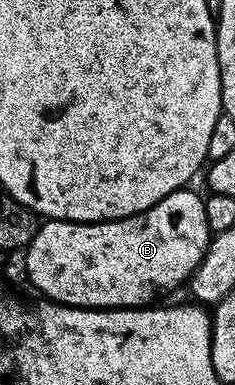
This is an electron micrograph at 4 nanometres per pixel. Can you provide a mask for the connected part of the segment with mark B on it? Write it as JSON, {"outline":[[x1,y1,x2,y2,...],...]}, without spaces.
{"outline":[[186,187,167,195,167,199,159,199,155,207,143,211,139,215,131,215,127,219,118,221,96,221,95,223,83,223,82,221,50,221,38,224,35,239,23,251,25,257,25,273,29,276,29,281,41,292,42,298,48,299,58,305,74,305,80,309,139,309,149,307,154,304,156,297,161,297,164,293,169,293,172,289,177,289,186,284,193,272,199,267,203,255,207,251,211,234,207,227,207,211,205,210,205,197,197,194,193,187]]}

